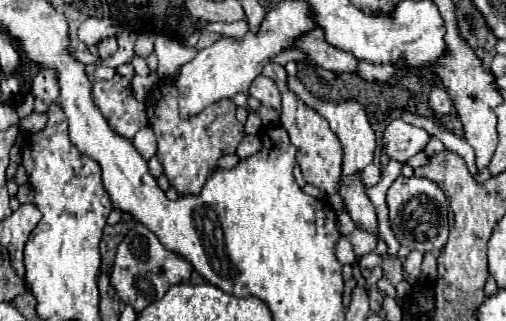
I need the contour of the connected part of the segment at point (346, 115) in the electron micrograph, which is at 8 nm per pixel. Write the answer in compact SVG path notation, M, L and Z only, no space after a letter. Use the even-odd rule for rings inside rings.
M288 78L288 86L292 88L292 92L296 92L304 102L308 102L308 106L312 106L316 112L320 112L328 122L332 132L338 136L342 150L344 150L344 162L342 162L342 174L356 174L360 172L364 166L368 166L374 158L374 150L376 150L376 134L368 122L366 110L362 108L362 104L358 104L356 100L344 100L344 102L324 102L314 98L300 80L296 78Z

